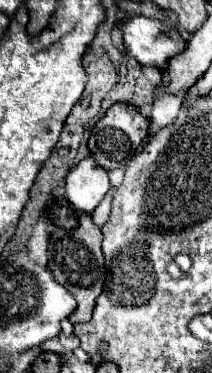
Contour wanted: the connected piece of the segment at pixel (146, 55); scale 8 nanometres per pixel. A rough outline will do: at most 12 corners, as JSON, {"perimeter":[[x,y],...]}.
{"perimeter":[[125,18],[123,44],[143,66],[167,66],[183,50],[175,26]]}

